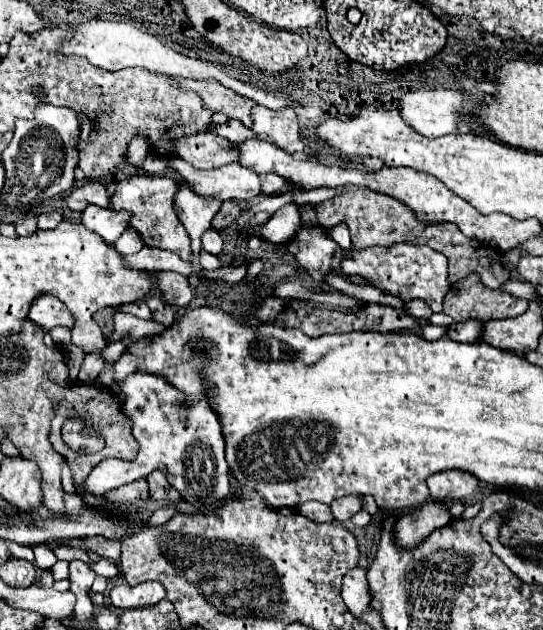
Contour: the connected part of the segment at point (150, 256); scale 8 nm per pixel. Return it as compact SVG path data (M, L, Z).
M143 247L139 253L131 257L123 257L127 269L147 269L147 271L177 271L185 277L191 273L191 263L183 261L179 255L161 251L161 249L149 249Z

